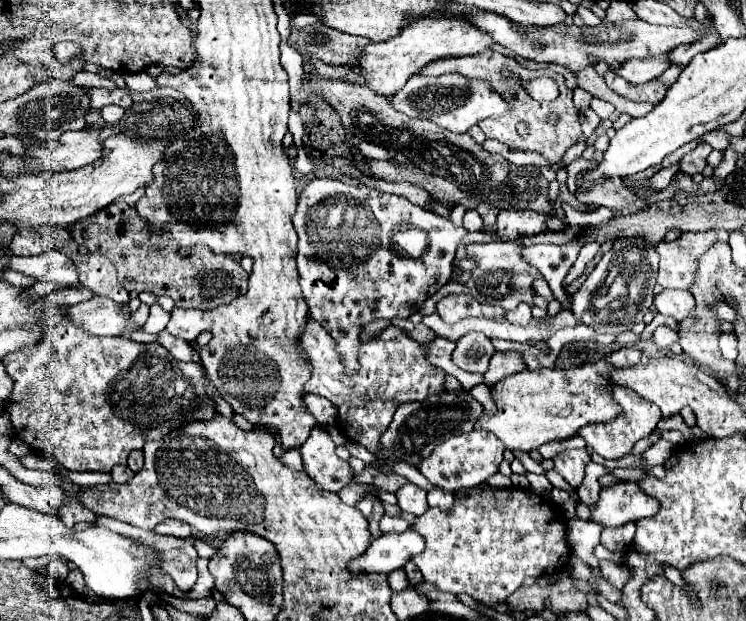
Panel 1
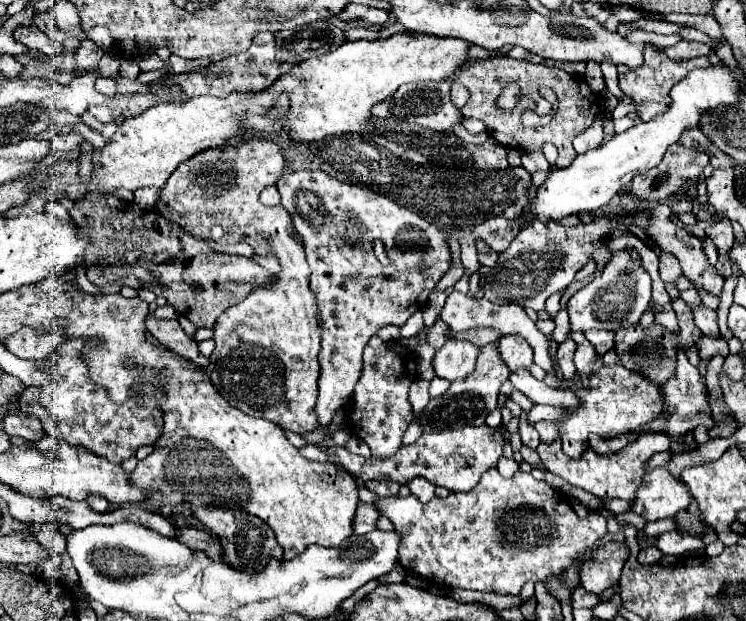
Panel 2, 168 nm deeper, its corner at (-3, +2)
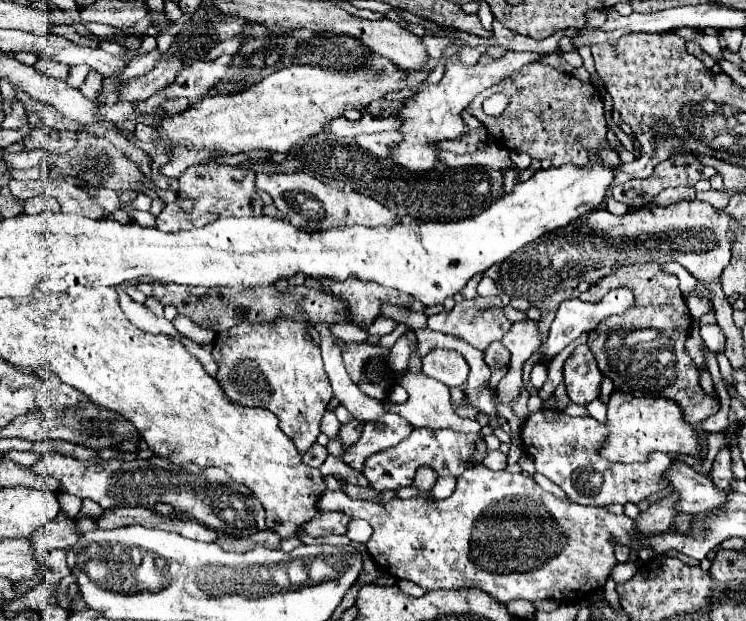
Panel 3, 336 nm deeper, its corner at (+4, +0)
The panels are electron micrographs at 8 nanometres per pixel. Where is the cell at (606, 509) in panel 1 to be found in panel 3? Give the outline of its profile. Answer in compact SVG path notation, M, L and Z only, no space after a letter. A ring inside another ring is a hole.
M673 463L669 469L669 485L675 487L675 493L679 495L677 509L687 515L721 509L727 503L729 495L727 491L717 489L709 477L679 463Z

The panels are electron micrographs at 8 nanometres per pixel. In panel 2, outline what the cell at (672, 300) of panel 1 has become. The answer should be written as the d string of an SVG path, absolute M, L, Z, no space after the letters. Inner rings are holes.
M694 305L692 307L694 313L694 323L696 327L710 337L718 337L718 325L716 325L716 311L704 307L704 305Z

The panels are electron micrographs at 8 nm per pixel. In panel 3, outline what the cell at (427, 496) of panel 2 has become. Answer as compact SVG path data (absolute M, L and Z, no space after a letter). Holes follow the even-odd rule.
M423 465L423 467L419 467L417 469L417 477L415 477L415 489L431 489L433 485L435 485L435 481L437 481L437 473L431 469L431 467L427 467L427 465Z

